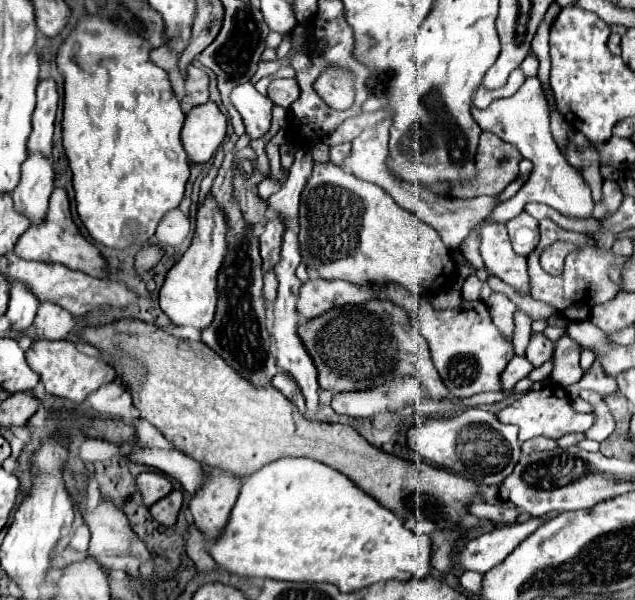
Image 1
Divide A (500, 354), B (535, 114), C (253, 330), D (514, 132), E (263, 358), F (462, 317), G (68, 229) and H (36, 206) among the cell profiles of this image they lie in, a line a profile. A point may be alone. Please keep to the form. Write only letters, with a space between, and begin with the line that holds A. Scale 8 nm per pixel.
A F
B D
C E
G
H

